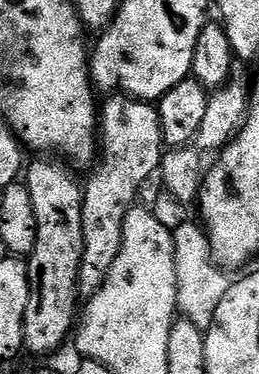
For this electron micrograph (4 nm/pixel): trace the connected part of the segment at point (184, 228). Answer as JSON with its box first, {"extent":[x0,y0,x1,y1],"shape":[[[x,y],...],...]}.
{"extent":[174,220,232,331],"shape":[[[197,220],[174,225],[174,246],[176,247],[176,279],[178,280],[178,313],[185,320],[196,323],[203,331],[210,328],[216,319],[216,307],[228,295],[232,281],[227,270],[219,265],[210,246],[210,236]]]}

